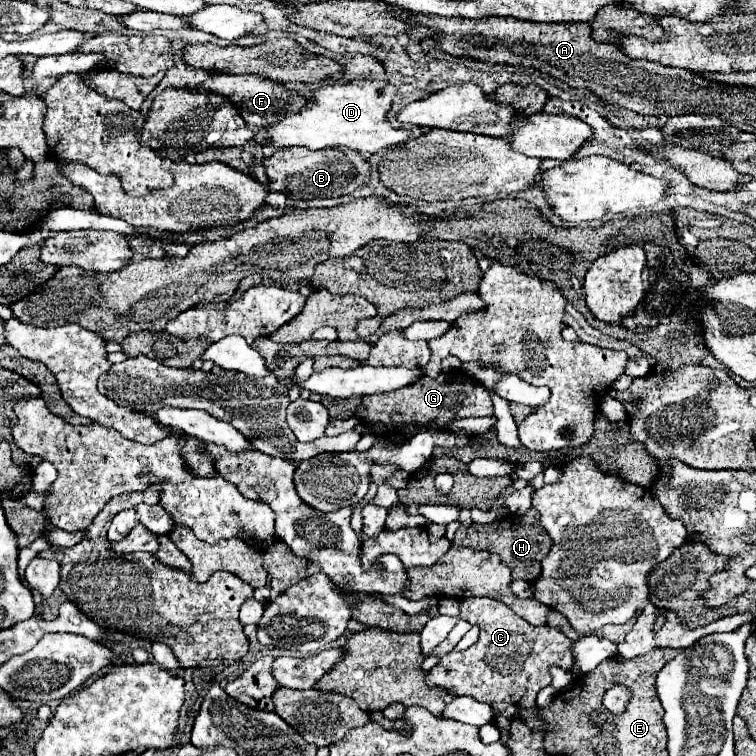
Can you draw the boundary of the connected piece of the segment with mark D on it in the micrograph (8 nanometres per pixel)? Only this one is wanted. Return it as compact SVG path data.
M356 80L348 84L326 84L316 90L316 100L310 100L300 114L286 116L282 122L272 124L270 132L266 136L266 144L274 146L306 146L310 150L320 150L328 146L346 146L352 150L358 150L364 156L374 156L382 150L390 150L396 146L402 146L410 140L410 130L408 128L394 128L388 120L388 112L392 108L396 90L390 82L386 80Z

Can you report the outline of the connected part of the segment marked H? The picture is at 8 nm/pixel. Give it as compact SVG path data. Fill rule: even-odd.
M530 508L526 514L506 514L504 518L490 522L490 524L474 524L470 528L459 528L454 534L456 546L468 546L474 550L488 550L500 554L502 562L512 570L514 580L526 580L536 582L540 576L540 562L548 554L552 546L552 538L544 530L544 526L538 520L538 512Z

